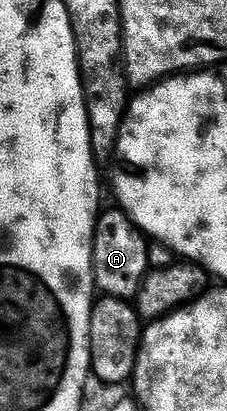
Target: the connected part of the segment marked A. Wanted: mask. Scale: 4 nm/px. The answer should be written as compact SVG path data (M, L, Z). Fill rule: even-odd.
M119 208L106 210L97 217L96 234L92 237L92 277L94 286L101 295L109 298L132 300L135 299L136 293L140 291L140 286L144 282L144 275L149 273L150 270L150 265L148 266L148 245L150 245L150 242L144 231L139 230L123 210Z

